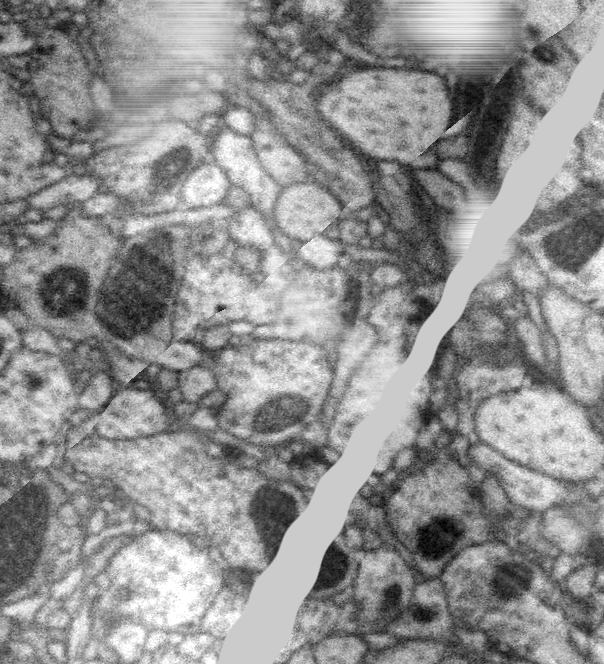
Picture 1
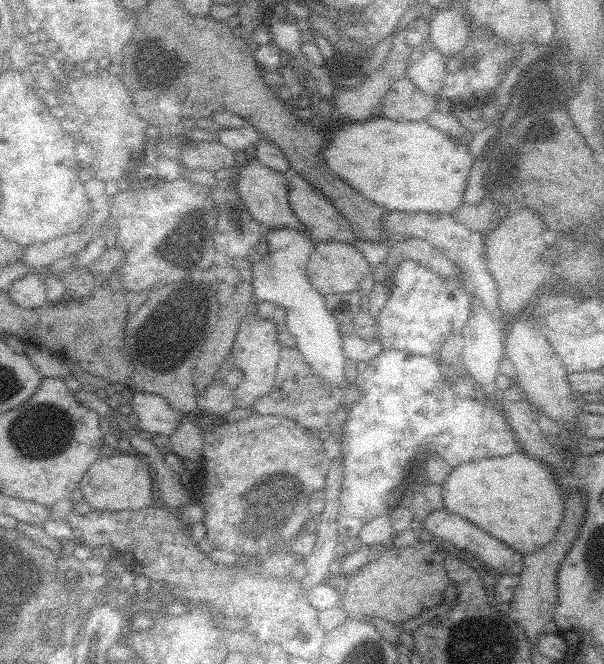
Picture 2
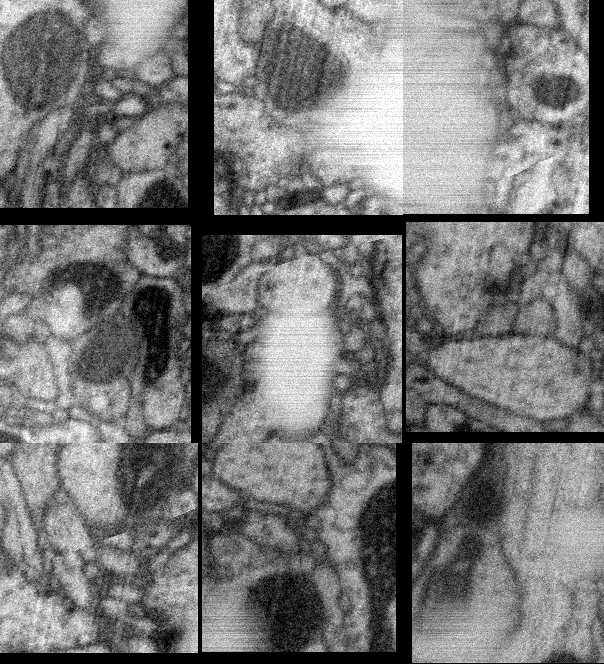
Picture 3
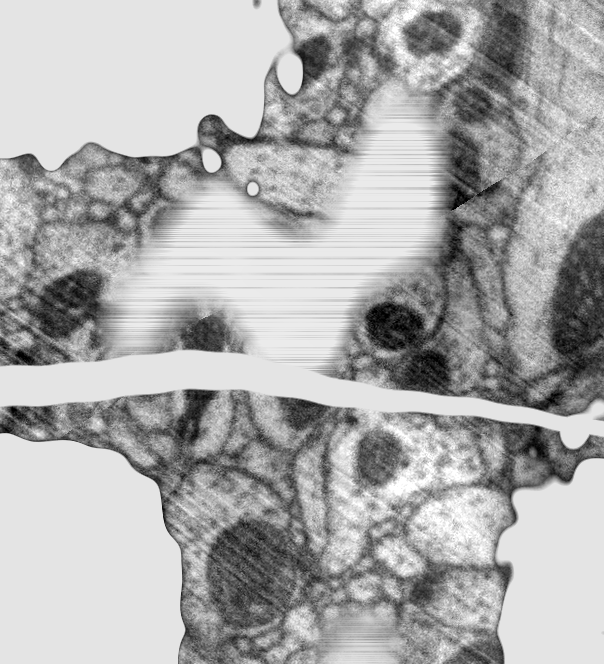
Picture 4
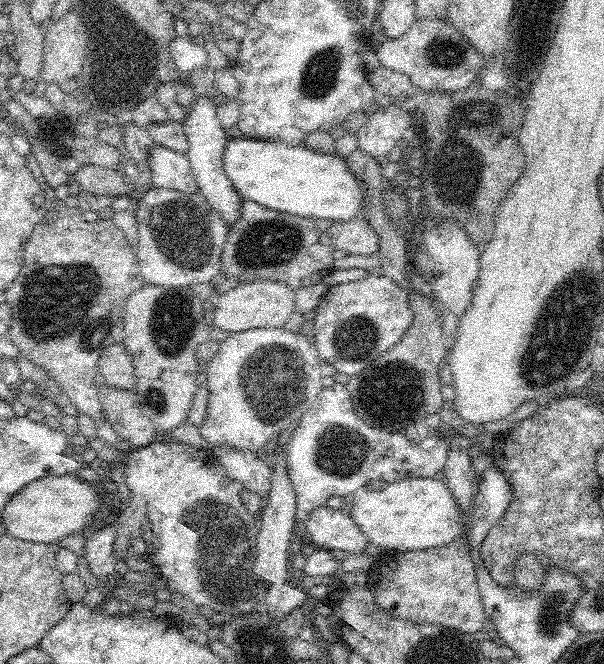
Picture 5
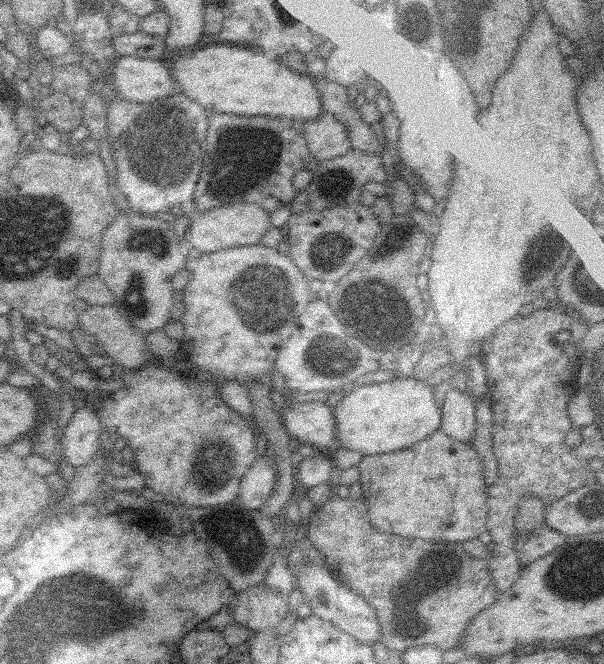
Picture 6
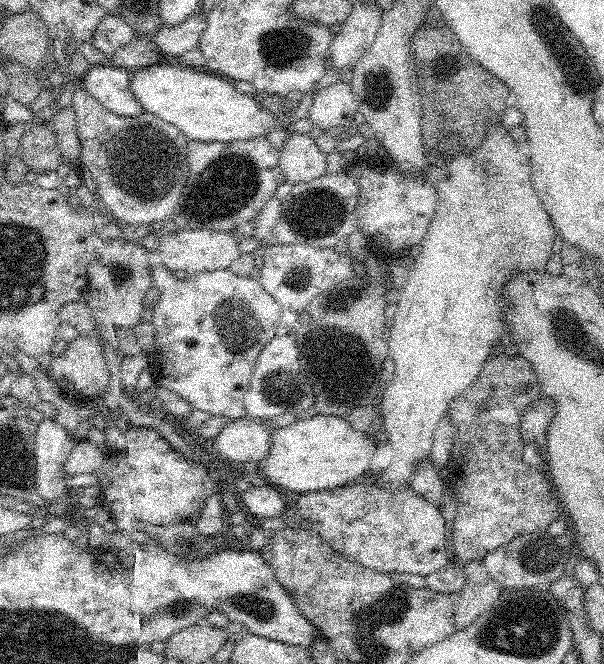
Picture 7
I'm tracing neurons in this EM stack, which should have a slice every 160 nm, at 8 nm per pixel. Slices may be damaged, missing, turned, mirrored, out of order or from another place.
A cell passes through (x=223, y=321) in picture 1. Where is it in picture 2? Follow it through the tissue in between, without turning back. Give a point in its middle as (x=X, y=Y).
(x=255, y=351)

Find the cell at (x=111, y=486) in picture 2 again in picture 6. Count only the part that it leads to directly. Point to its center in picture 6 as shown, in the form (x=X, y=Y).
(x=1, y=414)

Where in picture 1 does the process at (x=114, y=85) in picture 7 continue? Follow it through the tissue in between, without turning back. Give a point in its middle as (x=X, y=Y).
(x=233, y=152)

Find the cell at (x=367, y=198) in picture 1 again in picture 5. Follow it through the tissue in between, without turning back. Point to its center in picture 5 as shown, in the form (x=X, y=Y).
(x=256, y=304)

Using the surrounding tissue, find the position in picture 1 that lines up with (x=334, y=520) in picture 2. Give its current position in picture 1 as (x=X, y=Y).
(x=328, y=443)

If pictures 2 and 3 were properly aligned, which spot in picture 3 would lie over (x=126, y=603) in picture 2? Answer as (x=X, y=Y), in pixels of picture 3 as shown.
(x=330, y=401)

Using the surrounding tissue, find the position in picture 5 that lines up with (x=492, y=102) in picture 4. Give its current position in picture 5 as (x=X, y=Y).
(x=503, y=121)

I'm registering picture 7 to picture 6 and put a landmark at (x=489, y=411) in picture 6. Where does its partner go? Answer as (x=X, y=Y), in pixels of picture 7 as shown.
(x=453, y=449)

